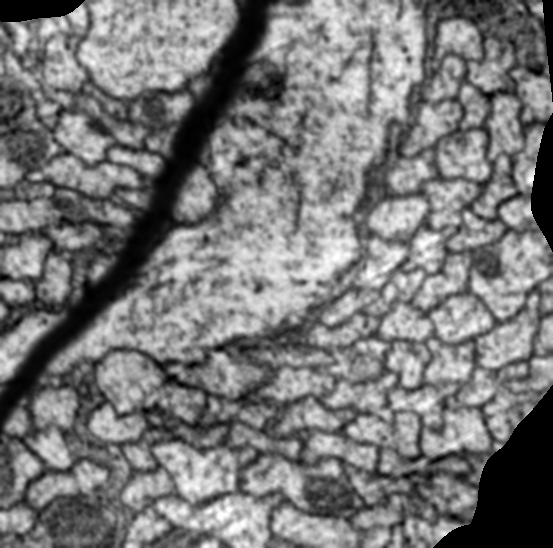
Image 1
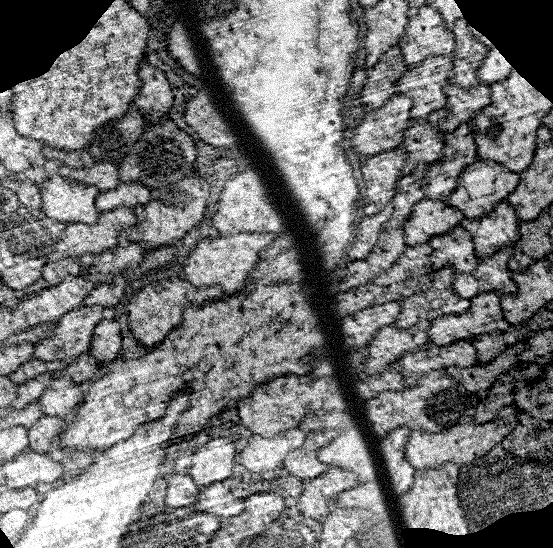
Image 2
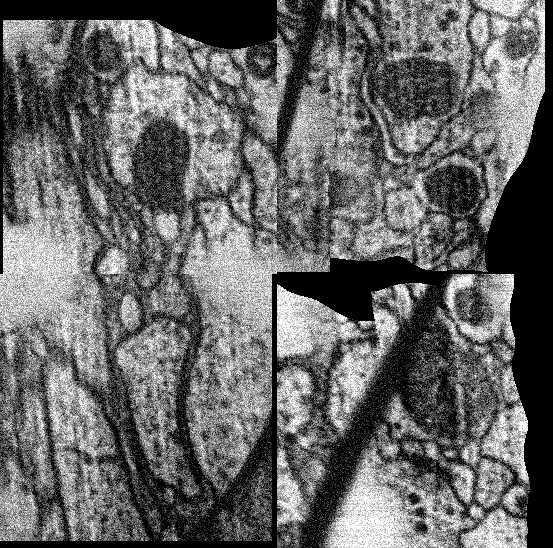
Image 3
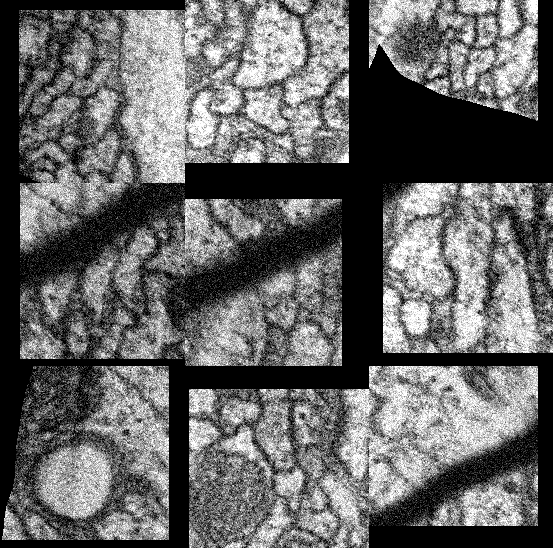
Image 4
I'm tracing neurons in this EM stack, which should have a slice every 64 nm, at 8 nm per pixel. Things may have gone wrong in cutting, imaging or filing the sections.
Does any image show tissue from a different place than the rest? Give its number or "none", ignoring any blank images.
3

